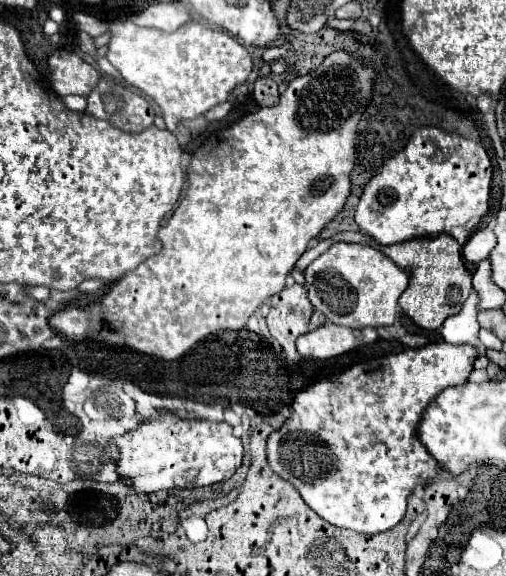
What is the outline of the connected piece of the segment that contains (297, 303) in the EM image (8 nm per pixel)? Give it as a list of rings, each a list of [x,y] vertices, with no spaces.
[[[294,283],[272,297],[266,323],[270,335],[282,345],[290,361],[300,361],[300,355],[296,351],[296,339],[310,331],[312,313],[314,307],[308,299],[308,291],[304,285]]]

